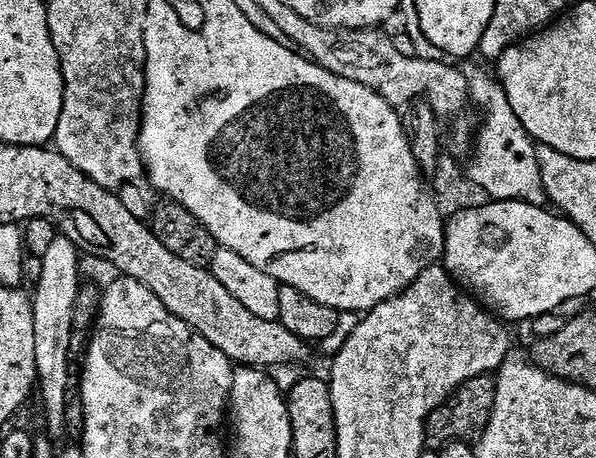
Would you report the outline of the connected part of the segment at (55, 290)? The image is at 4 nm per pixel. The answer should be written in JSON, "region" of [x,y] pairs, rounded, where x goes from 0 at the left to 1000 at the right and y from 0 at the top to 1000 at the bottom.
{"region":[[[96,513],[87,535],[65,568],[69,596],[62,603],[62,631],[52,638],[55,657],[55,701],[59,703],[59,799],[62,801],[60,845],[69,856],[69,882],[76,889],[76,926],[82,932],[81,950],[89,956],[111,950],[109,924],[112,921],[112,878],[119,869],[116,856],[116,775],[126,766],[122,747],[122,697],[126,694],[126,651],[139,627],[133,572],[138,552],[129,535],[114,524],[112,517]]]}

